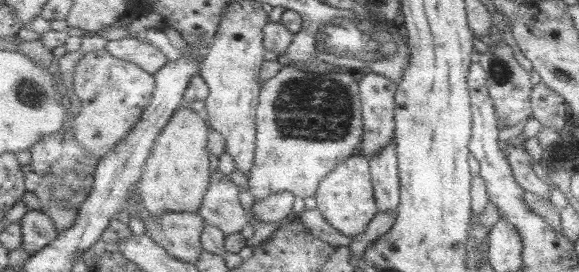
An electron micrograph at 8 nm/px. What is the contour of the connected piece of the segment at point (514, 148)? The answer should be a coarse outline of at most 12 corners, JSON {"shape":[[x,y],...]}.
{"shape":[[525,135],[509,140],[506,158],[525,191],[549,200],[549,186],[532,170]]}

